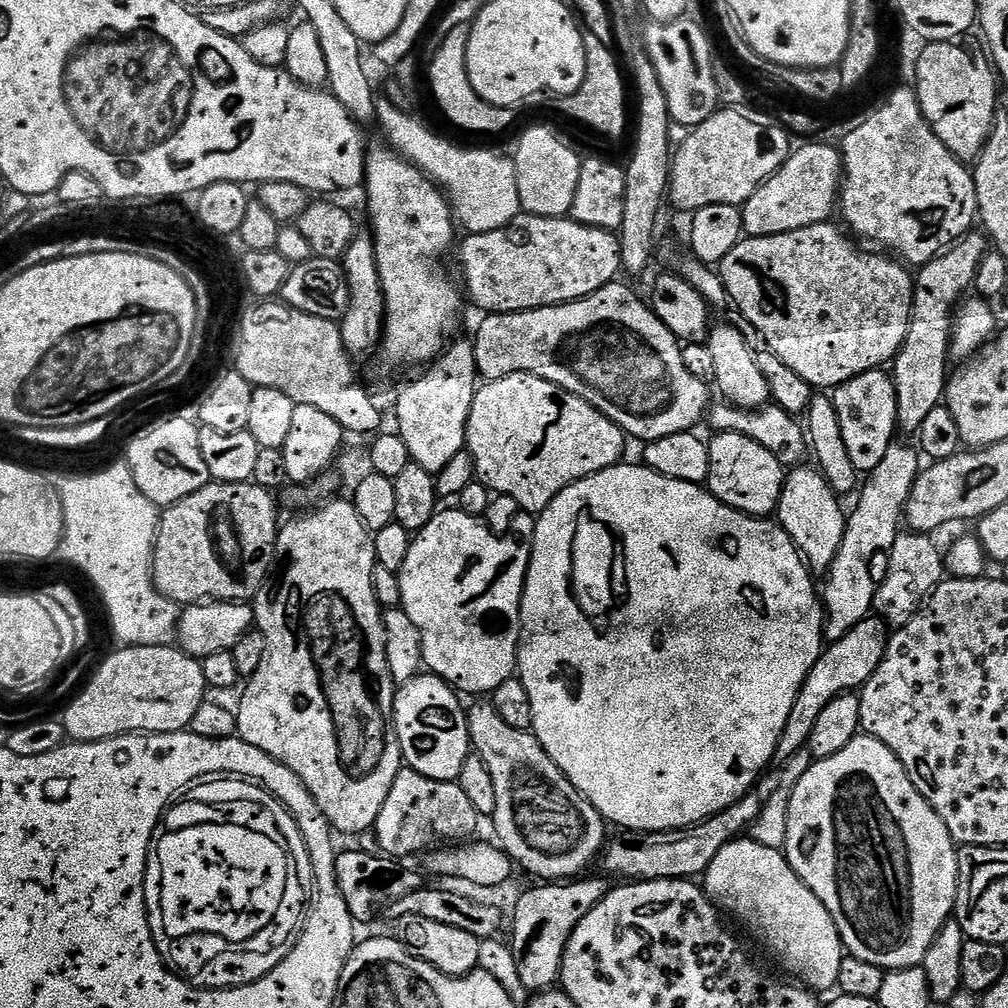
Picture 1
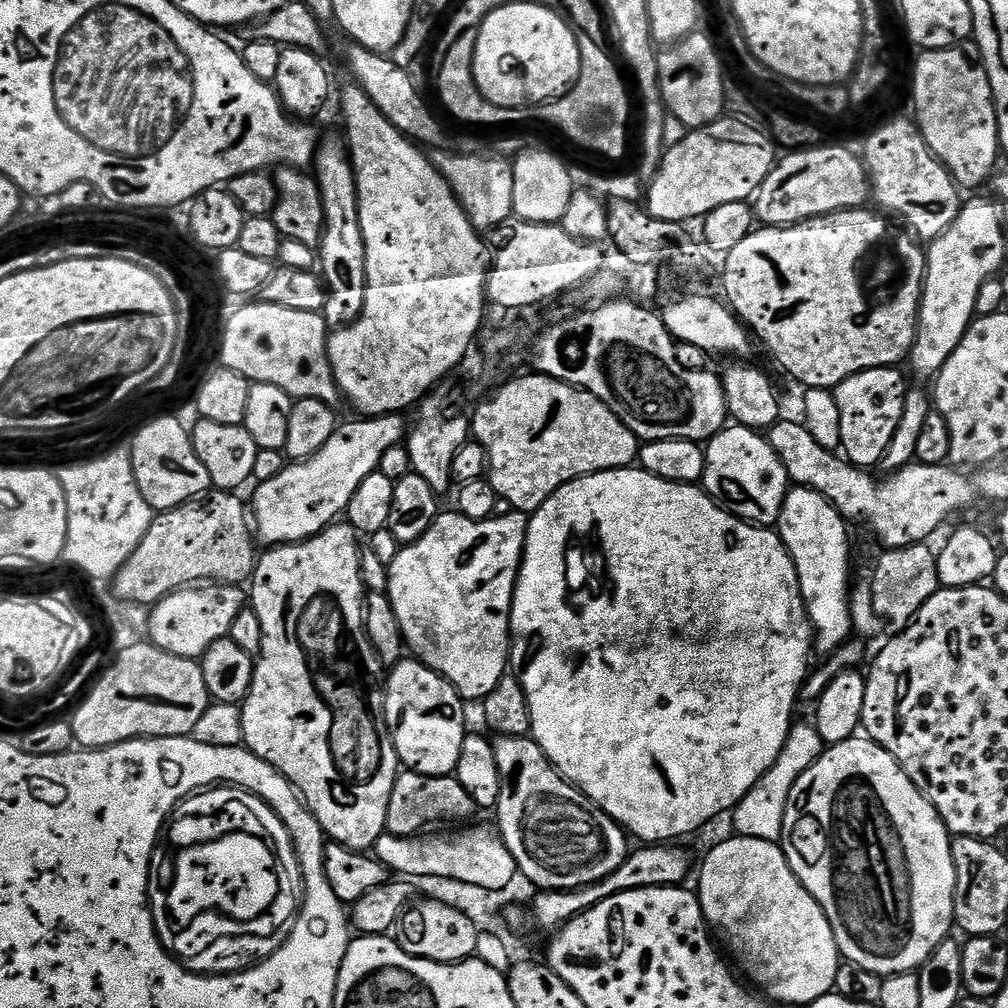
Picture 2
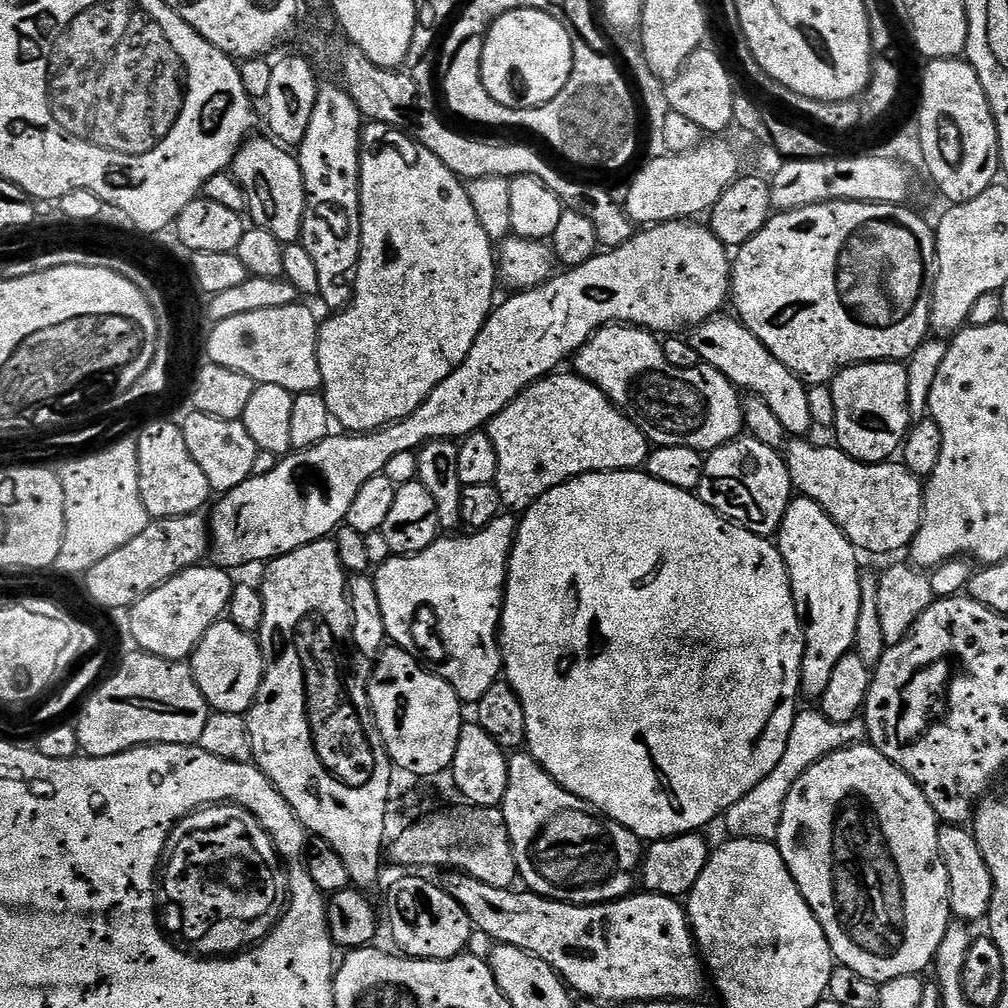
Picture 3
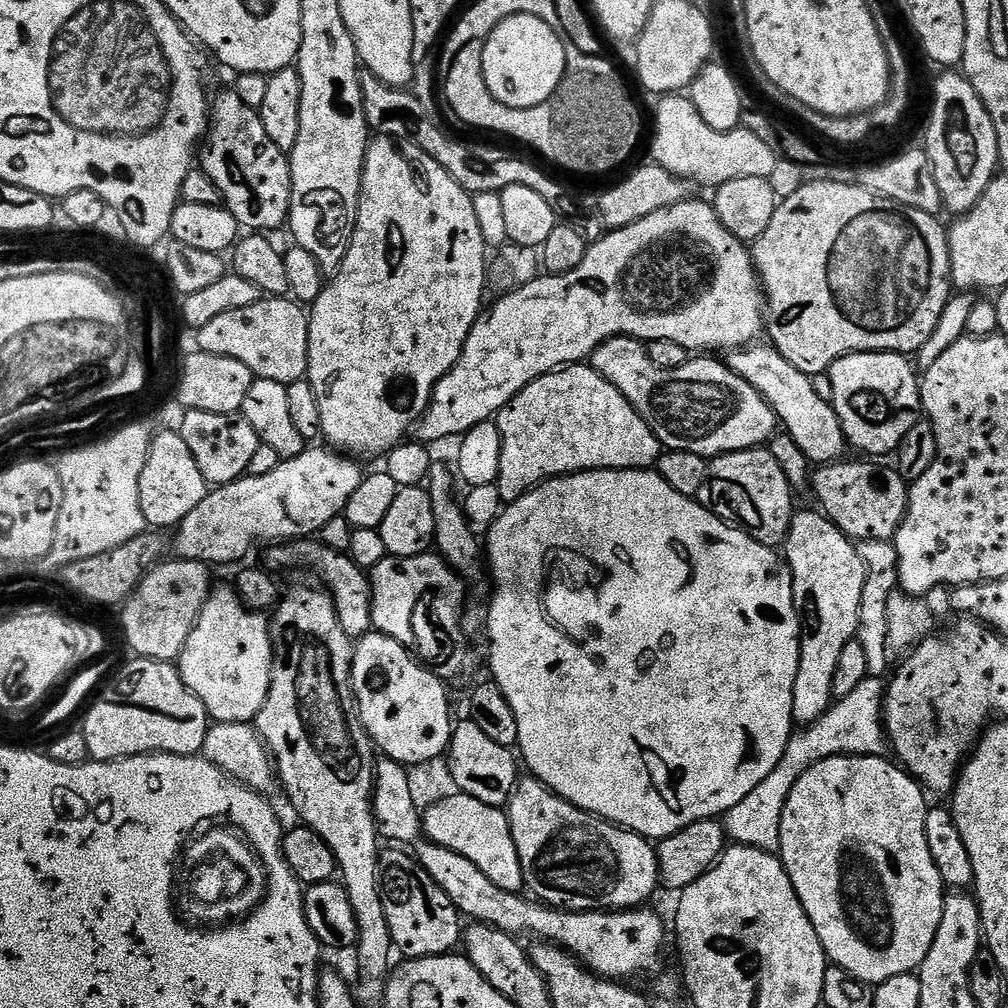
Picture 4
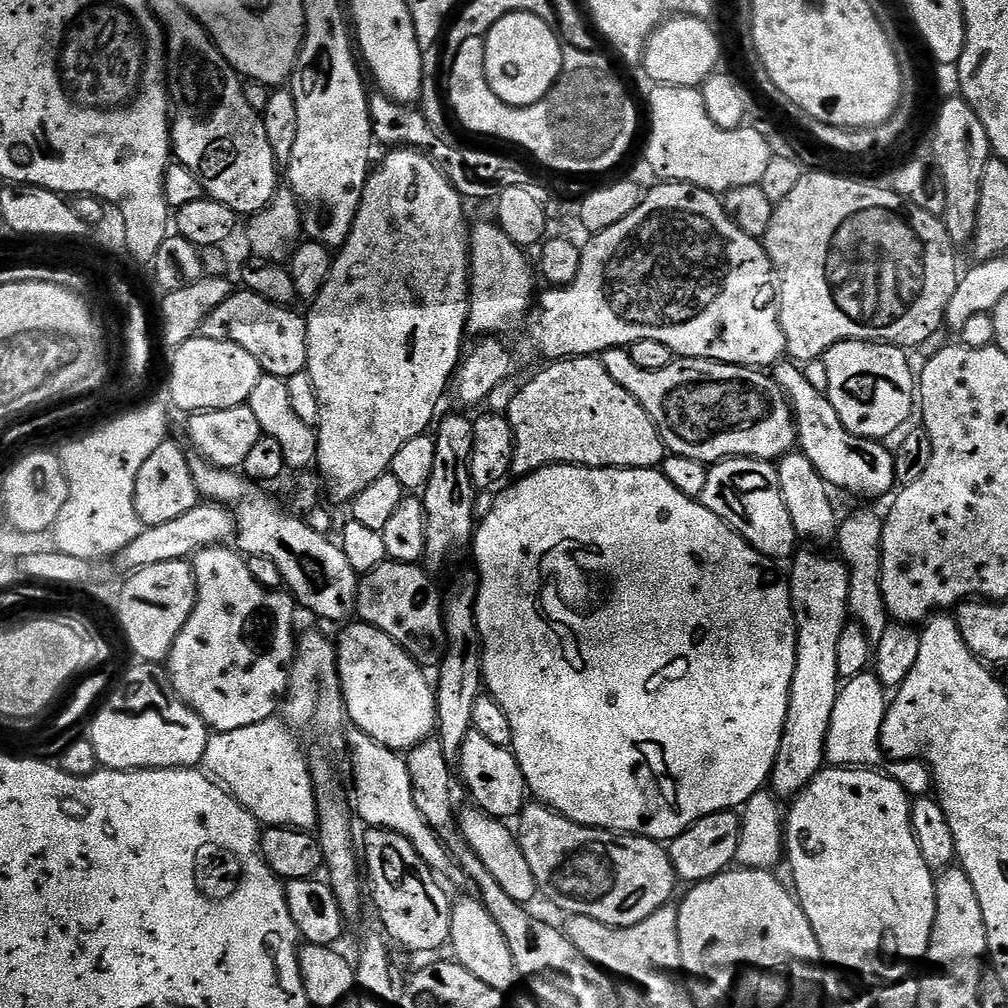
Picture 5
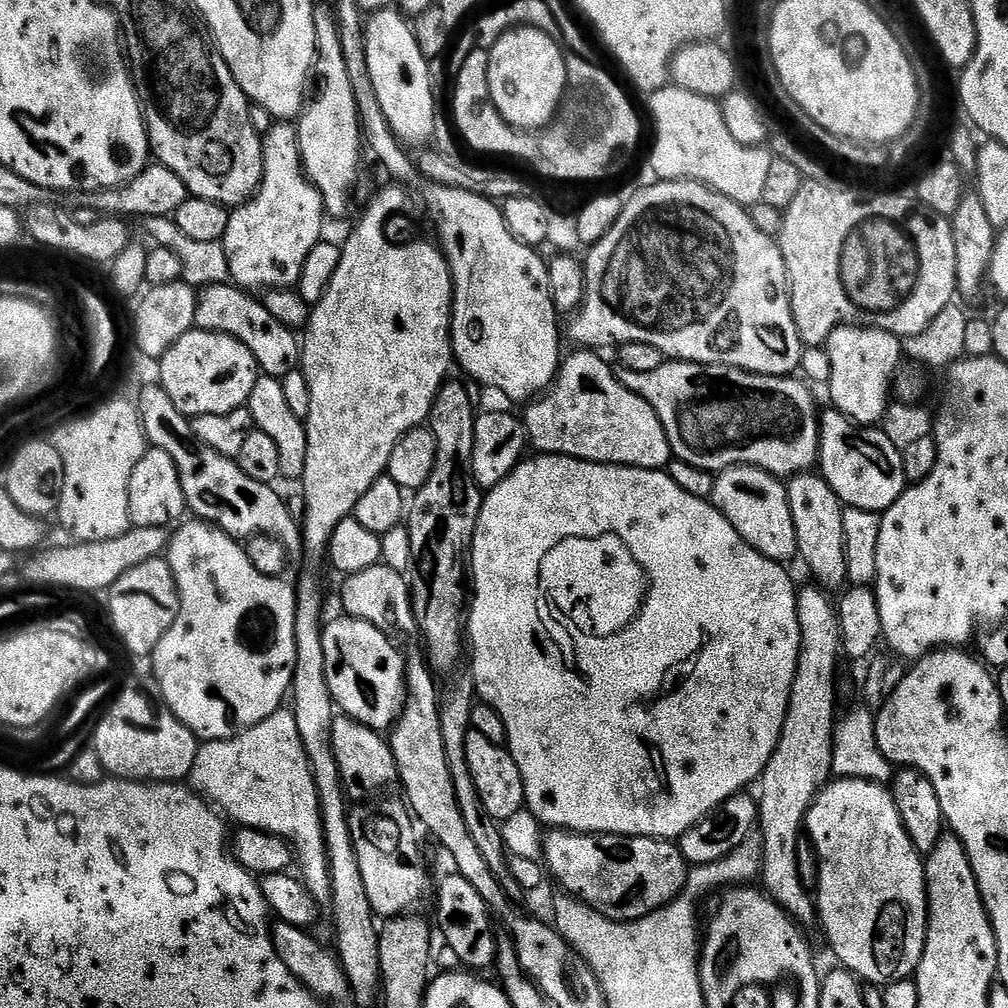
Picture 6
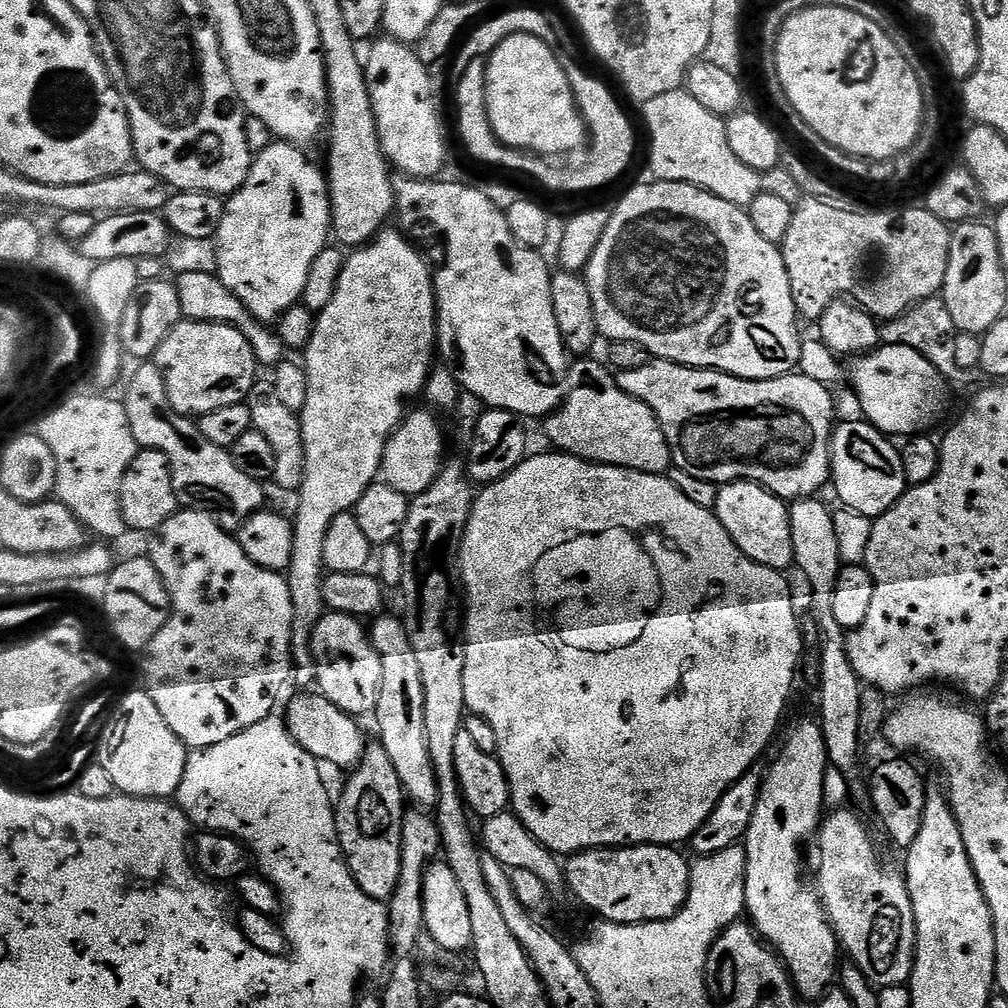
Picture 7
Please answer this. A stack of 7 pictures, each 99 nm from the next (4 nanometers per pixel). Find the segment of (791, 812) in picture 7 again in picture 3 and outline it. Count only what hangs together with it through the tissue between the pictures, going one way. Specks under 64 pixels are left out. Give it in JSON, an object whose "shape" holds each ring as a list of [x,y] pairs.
{"shape":[[[801,495],[788,503],[784,520],[780,523],[778,547],[788,567],[794,602],[804,625],[800,690],[805,697],[819,698],[826,694],[834,666],[838,666],[847,652],[853,651],[856,642],[862,602],[862,565],[856,561],[858,550],[818,502]]]}

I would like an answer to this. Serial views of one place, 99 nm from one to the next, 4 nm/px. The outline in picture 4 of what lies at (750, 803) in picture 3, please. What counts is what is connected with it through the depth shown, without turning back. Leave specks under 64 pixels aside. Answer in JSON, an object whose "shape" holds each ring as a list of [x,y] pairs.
{"shape":[[[869,678],[859,684],[850,694],[839,697],[832,707],[824,713],[822,718],[818,718],[812,724],[807,725],[803,730],[793,731],[792,739],[789,740],[778,766],[738,802],[729,812],[725,812],[722,817],[724,831],[729,837],[733,836],[736,844],[745,844],[751,848],[760,848],[763,852],[780,851],[780,839],[782,838],[782,810],[786,806],[786,798],[790,790],[794,790],[794,782],[810,770],[818,762],[822,762],[831,756],[884,756],[886,752],[886,733],[884,730],[884,694],[886,684],[883,679]]]}

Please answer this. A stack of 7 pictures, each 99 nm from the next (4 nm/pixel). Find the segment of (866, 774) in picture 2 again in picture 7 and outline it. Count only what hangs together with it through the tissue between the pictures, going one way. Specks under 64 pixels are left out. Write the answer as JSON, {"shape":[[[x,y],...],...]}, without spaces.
{"shape":[[[836,812],[827,817],[818,829],[818,841],[820,840],[820,884],[824,887],[822,891],[822,903],[836,930],[836,935],[842,945],[843,951],[852,955],[854,964],[877,985],[880,986],[904,986],[911,981],[912,967],[916,965],[916,919],[914,918],[914,906],[912,896],[908,892],[908,882],[903,871],[891,868],[888,864],[880,861],[880,856],[876,853],[876,844],[872,841],[872,836],[868,833],[868,828],[852,812]]]}

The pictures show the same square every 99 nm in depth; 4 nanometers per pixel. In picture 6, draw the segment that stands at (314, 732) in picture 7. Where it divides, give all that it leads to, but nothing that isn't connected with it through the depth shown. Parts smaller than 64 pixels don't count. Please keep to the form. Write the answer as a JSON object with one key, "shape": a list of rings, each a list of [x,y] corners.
{"shape":[[[343,714],[337,715],[332,722],[332,750],[338,762],[340,782],[344,785],[347,799],[352,802],[364,802],[375,797],[387,784],[395,785],[396,763],[391,743],[381,733],[360,724],[357,720]]]}

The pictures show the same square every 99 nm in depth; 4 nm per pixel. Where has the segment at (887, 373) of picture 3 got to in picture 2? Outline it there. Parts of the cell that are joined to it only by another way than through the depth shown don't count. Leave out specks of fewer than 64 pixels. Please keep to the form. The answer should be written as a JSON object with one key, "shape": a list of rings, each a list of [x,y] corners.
{"shape":[[[896,366],[871,368],[846,378],[834,389],[838,418],[842,426],[840,448],[848,463],[855,464],[857,468],[875,469],[890,446],[890,438],[894,438],[894,430],[898,430],[906,391],[904,376],[900,370]]]}

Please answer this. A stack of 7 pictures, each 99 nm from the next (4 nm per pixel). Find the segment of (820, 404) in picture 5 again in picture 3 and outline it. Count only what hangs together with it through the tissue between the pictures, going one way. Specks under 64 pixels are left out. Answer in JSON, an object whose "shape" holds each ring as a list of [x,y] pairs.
{"shape":[[[724,315],[709,316],[699,321],[691,329],[691,332],[693,332],[690,333],[690,339],[694,350],[698,350],[701,361],[707,367],[716,368],[720,371],[729,382],[736,385],[737,389],[751,390],[755,395],[763,398],[770,406],[770,410],[774,410],[774,414],[778,414],[778,422],[782,422],[785,433],[791,434],[796,438],[807,437],[809,435],[808,431],[813,431],[814,425],[810,414],[808,388],[803,379],[797,376],[795,372],[791,372],[786,366],[782,366],[782,362],[778,362],[778,358],[774,358],[774,354],[770,354],[770,350],[766,350],[766,346],[762,346],[760,339],[747,326],[740,323],[735,315]]]}

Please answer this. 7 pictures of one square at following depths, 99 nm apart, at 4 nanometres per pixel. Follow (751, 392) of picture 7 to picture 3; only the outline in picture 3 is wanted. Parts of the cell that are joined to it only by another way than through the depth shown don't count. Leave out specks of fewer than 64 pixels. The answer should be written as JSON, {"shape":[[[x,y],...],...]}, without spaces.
{"shape":[[[619,322],[614,324],[605,324],[603,328],[597,329],[597,331],[589,337],[587,342],[585,342],[585,344],[574,353],[574,361],[575,360],[575,375],[580,376],[584,380],[589,380],[592,384],[597,384],[597,386],[611,398],[613,404],[615,404],[624,415],[630,417],[630,419],[639,426],[642,430],[642,434],[653,445],[659,446],[665,444],[666,446],[690,446],[695,450],[695,452],[707,454],[715,450],[715,448],[721,448],[724,444],[729,444],[745,431],[744,405],[742,403],[741,393],[738,391],[736,385],[729,382],[716,368],[710,368],[707,366],[701,366],[698,368],[676,368],[666,358],[661,337],[649,329],[641,328],[635,324],[622,324]]]}

